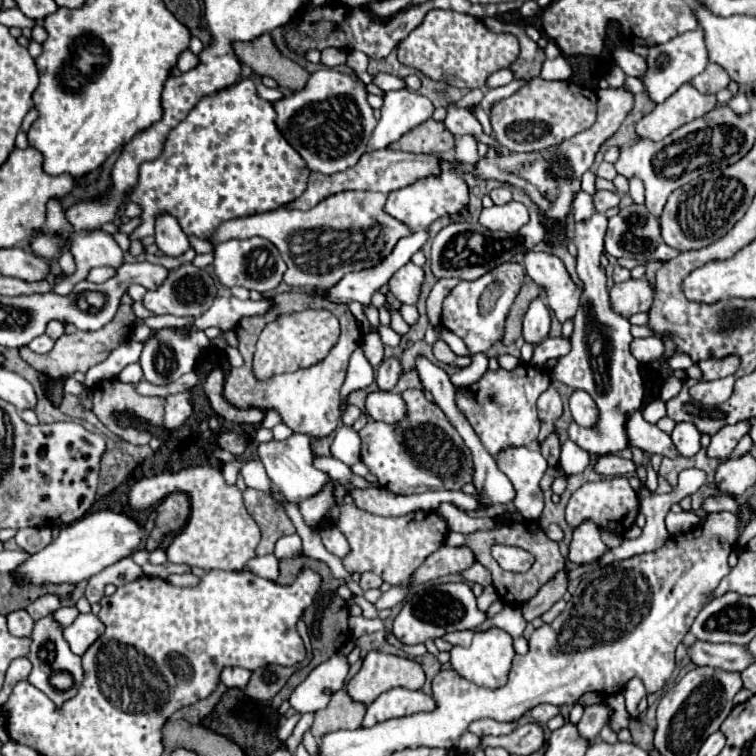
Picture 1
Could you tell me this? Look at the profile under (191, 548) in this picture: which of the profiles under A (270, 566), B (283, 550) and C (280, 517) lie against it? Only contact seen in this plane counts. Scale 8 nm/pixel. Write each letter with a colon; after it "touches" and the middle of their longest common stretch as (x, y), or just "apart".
A: touches (247, 561)
B: apart
C: touches (254, 521)

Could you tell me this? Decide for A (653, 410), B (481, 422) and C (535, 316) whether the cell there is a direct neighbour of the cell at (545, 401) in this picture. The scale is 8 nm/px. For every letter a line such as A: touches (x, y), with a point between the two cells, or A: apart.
A: apart
B: touches (537, 414)
C: apart

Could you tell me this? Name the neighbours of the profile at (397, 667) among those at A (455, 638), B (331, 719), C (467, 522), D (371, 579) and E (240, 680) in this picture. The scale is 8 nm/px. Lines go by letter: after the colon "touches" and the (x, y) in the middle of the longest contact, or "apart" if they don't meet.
A: apart
B: touches (352, 698)
C: apart
D: apart
E: apart

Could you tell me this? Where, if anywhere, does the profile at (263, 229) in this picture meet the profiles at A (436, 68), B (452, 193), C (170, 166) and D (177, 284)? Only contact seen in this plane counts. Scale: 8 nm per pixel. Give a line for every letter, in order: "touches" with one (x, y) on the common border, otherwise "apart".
A: apart
B: touches (393, 216)
C: touches (244, 217)
D: apart

